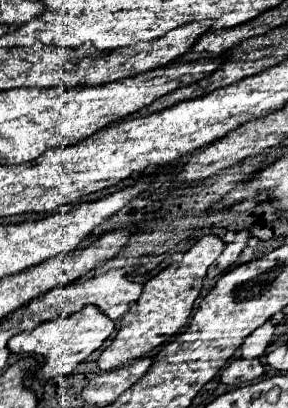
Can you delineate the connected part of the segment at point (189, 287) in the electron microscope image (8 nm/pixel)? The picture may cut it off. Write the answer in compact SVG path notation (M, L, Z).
M206 235L188 253L184 253L184 257L180 261L168 265L164 271L160 271L156 277L152 277L144 285L144 291L142 291L140 299L136 301L136 305L132 307L132 311L128 311L122 317L120 329L118 329L114 341L98 357L98 367L102 371L112 371L120 365L126 365L134 359L140 359L140 357L152 353L156 347L168 343L176 335L176 331L180 331L180 327L186 325L186 321L192 313L194 301L200 297L200 289L202 289L206 271L222 251L224 251L224 241L216 235Z

